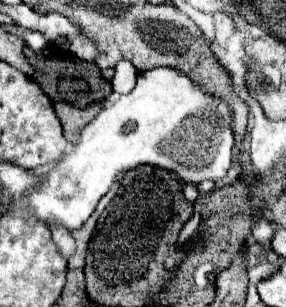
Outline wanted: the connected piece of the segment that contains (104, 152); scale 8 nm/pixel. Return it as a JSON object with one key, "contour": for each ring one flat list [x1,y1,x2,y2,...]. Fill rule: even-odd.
{"contour":[[159,66,159,68,147,70,147,72,143,72,143,74,137,76,137,86,135,86,129,94,119,96,115,102,111,102,109,106,105,106,105,108,97,114,97,118,81,130,81,140,79,140,75,146,69,148,69,152,59,160,59,164,47,174,47,180,43,180,43,184,41,184,35,192,27,194,27,196,23,198,21,204,23,204,25,208,29,208,29,210,33,212,35,218,39,218,39,220,43,220,43,222,55,220,55,222,65,224,67,230,77,230,77,228,81,228,83,222,93,214,97,202,109,192,109,188,111,188,113,182,117,180,117,174,119,174,119,172,127,172,127,170,131,170,131,168,137,168,137,166,141,166,141,164,151,164,151,166,161,166,161,168,173,170,183,182,221,180,221,178,227,174,229,166,231,166,231,148,233,148,233,144,235,144,235,136,233,136,233,128,231,128,231,120,233,120,233,114,231,114,229,104,227,104,225,100,221,100,219,96,215,96,215,94,211,94,211,92,205,92,205,88,201,90,199,84,195,84,193,80,189,80,189,76,185,76,185,72,181,72,181,70,177,70,177,68,167,68,167,66]]}

